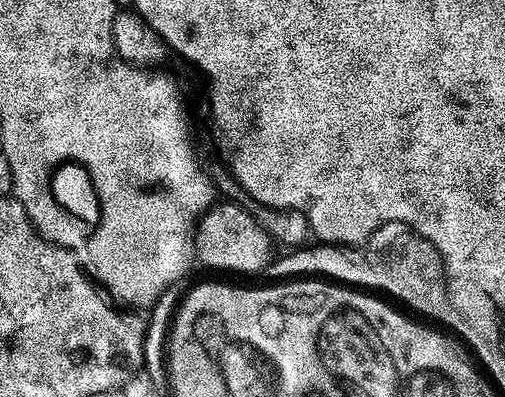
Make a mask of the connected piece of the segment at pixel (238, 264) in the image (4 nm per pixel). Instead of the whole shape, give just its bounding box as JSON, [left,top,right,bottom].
[194,202,274,273]

